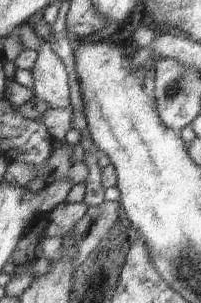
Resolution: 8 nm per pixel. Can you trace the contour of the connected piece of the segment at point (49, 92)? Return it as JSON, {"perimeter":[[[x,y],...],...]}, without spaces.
{"perimeter":[[[43,42],[37,51],[38,58],[36,59],[35,67],[31,70],[33,86],[32,90],[35,97],[39,97],[41,101],[49,103],[50,107],[54,110],[64,109],[71,107],[69,101],[69,78],[67,76],[67,71],[61,59],[57,54],[55,54],[49,42]]]}

